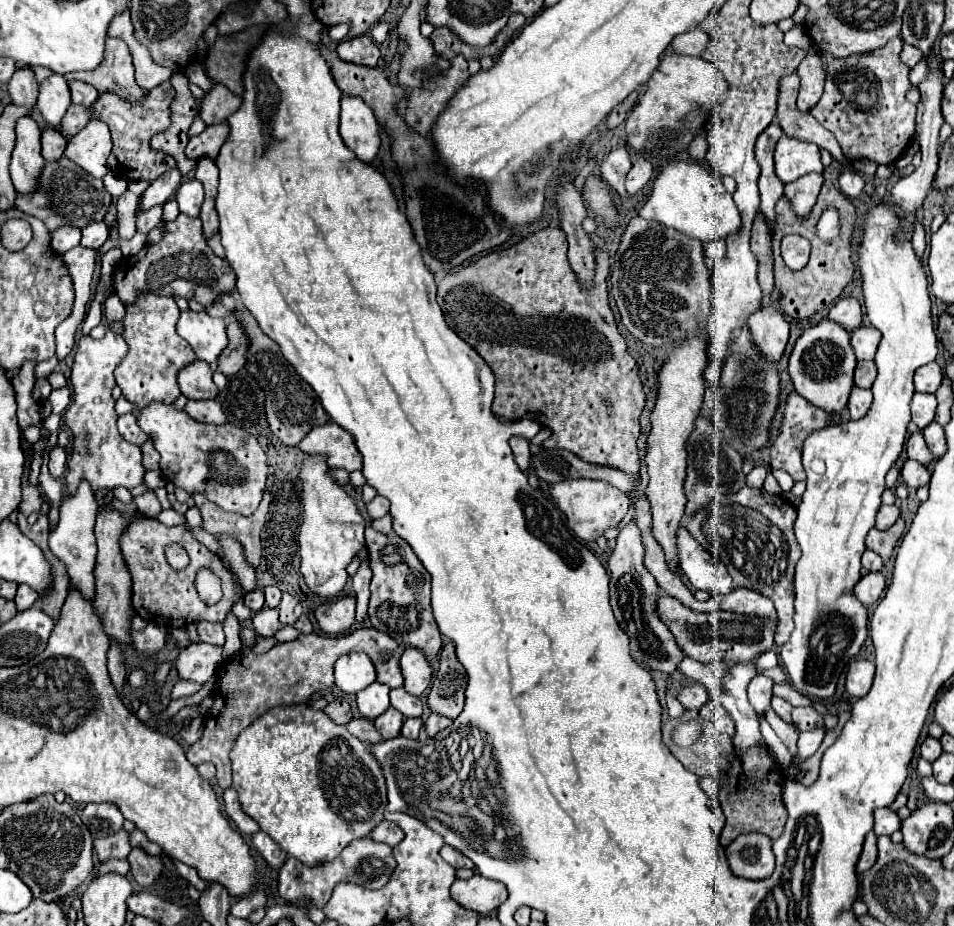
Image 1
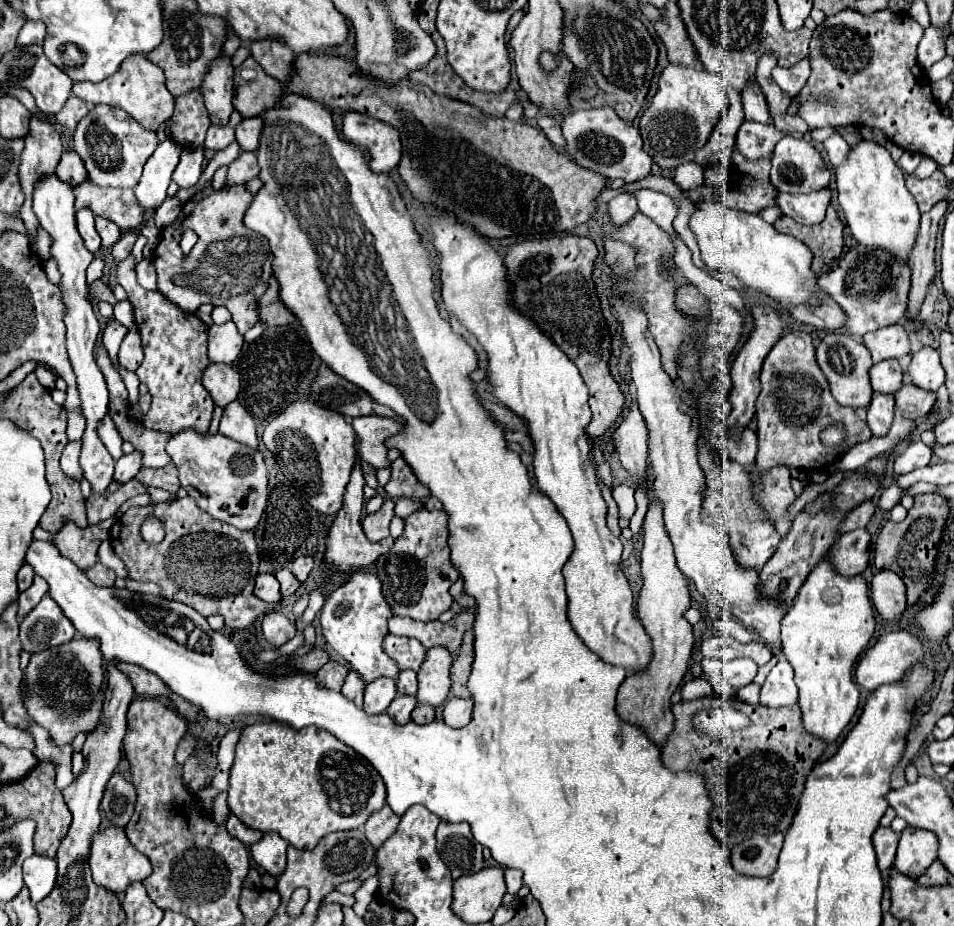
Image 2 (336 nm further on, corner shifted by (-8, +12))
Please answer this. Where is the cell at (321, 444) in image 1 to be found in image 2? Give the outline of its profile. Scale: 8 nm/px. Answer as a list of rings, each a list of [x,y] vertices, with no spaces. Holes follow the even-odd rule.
[[[367,415],[367,417],[355,417],[353,419],[353,429],[357,433],[357,455],[371,463],[375,469],[379,467],[389,467],[387,461],[387,449],[383,441],[391,437],[393,433],[401,431],[401,423],[395,419],[387,417],[377,417],[377,415]]]

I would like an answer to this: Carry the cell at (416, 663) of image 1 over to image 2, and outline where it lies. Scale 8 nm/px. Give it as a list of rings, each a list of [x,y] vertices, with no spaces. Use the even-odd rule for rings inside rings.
[[[445,647],[427,649],[425,661],[417,671],[419,677],[419,693],[417,701],[427,705],[441,705],[449,697],[449,667],[453,663],[451,653]]]

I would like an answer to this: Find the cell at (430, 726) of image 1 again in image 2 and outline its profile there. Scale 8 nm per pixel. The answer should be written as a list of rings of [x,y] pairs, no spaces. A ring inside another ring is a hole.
[[[451,697],[445,703],[445,711],[443,711],[443,721],[449,727],[465,727],[471,721],[471,709],[473,709],[473,701],[471,699],[457,699]]]

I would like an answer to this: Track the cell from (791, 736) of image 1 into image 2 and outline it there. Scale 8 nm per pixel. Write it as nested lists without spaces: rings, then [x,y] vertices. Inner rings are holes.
[[[751,683],[745,687],[742,687],[741,689],[739,689],[737,696],[741,700],[743,700],[751,705],[758,705],[760,691],[761,691],[761,686]]]

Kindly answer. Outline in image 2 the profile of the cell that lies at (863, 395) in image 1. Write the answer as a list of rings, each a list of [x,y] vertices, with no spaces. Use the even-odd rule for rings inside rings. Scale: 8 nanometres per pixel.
[[[873,393],[871,403],[867,407],[867,425],[875,437],[887,435],[893,421],[893,409],[895,409],[893,395]]]

